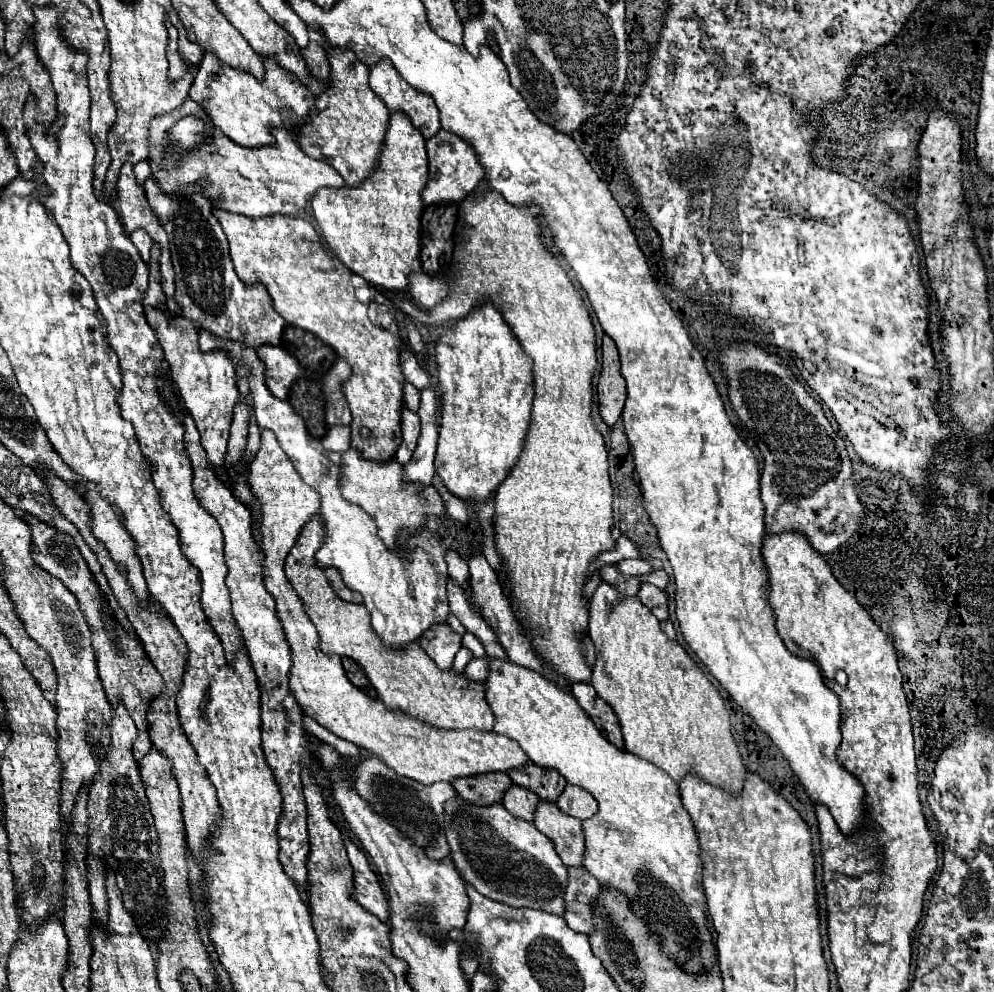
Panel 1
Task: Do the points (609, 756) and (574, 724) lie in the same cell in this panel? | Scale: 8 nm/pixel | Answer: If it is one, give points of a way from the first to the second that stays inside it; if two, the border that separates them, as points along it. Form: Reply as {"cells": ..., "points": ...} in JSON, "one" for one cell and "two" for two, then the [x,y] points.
{"cells":"one","points":[[587,743]]}

